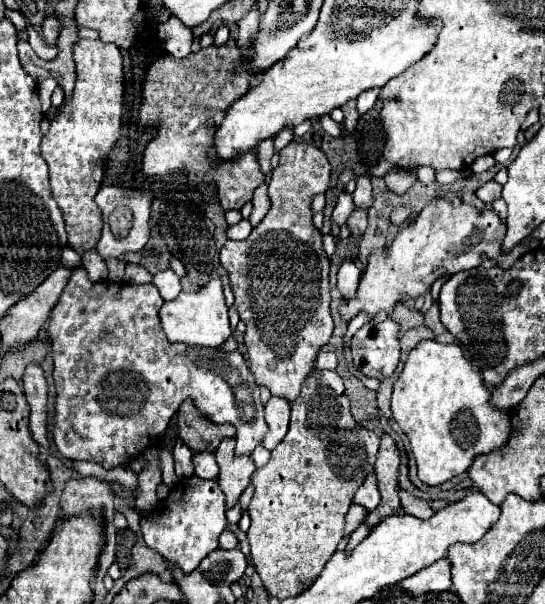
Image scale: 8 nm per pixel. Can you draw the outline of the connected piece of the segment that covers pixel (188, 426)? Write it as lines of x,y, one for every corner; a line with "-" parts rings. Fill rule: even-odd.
185,400
179,408
177,416
177,426
179,426
179,436
181,440
193,450
193,452
213,452
217,450
219,442
223,438
235,438
235,426
231,424
213,424
201,412
195,408
191,400

